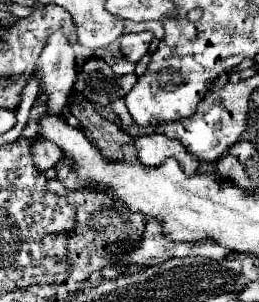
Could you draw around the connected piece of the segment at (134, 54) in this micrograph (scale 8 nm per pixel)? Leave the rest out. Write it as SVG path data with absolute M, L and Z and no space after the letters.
M137 32L137 34L123 34L121 36L121 48L123 48L123 56L131 62L139 62L147 50L149 44L153 40L153 32Z

